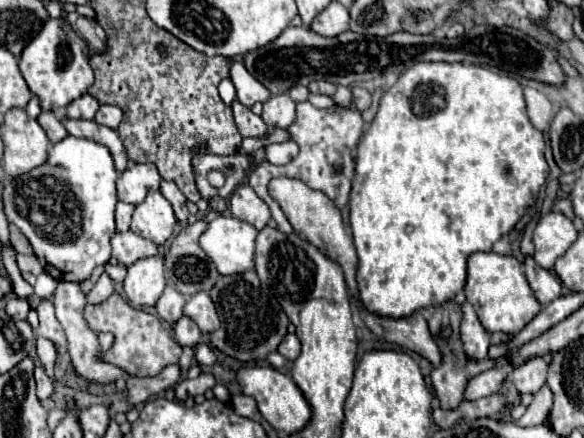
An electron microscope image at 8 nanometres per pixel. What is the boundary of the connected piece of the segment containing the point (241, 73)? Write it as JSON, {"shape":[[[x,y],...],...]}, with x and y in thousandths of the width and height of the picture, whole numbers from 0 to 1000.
{"shape":[[[401,144],[401,148],[397,148],[397,158],[394,158],[394,180],[401,185],[404,208],[408,208],[404,226],[408,226],[414,240],[432,244],[432,240],[442,235],[442,231],[452,235],[455,226],[462,226],[462,208],[421,162],[418,144]]]}

